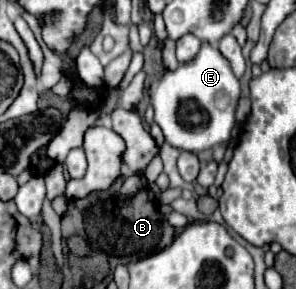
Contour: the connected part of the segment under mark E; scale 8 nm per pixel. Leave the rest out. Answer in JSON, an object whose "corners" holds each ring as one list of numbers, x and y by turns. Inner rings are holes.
{"corners":[[203,44,201,52,197,54,195,60,189,64,181,64,177,70,167,70,163,78,159,80,155,92,153,92,153,108,155,108,155,122,163,128,165,142,179,150,187,152,201,152,207,148,213,148,217,144,225,144,231,138,231,128,237,124,235,122,235,108,239,100,239,80,231,72,231,66,227,60,221,56,221,52,211,46],[187,100,195,100,201,110,207,112,201,124,197,126,185,126,183,116,181,116,181,106]]}

